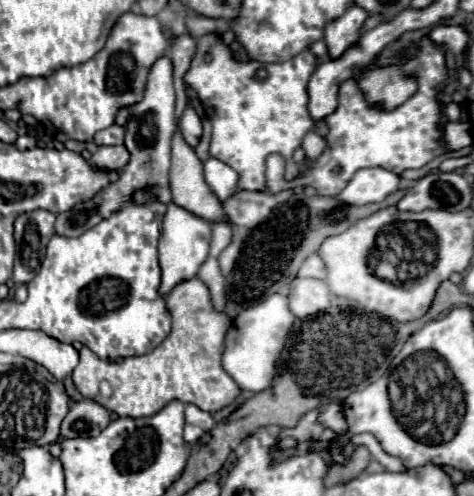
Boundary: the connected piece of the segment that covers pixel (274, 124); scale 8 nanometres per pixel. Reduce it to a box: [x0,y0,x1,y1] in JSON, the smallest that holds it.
[186,34,316,190]

